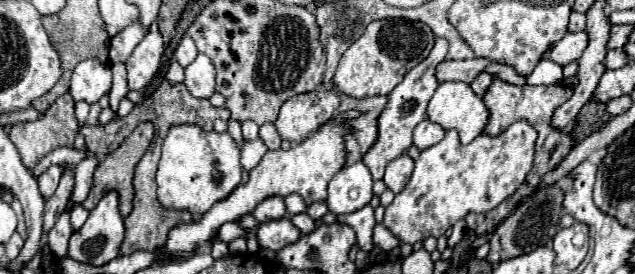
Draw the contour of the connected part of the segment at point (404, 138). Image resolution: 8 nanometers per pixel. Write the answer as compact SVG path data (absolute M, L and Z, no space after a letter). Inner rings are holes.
M436 40L432 52L428 54L428 58L424 58L416 68L412 68L404 80L390 92L386 110L380 116L380 140L374 144L374 148L368 152L368 156L364 156L364 164L368 164L372 178L380 180L384 176L384 168L390 160L394 160L396 156L404 154L410 144L412 144L412 130L416 128L416 124L420 124L426 118L426 106L430 102L430 98L434 96L436 88L438 88L438 78L436 78L436 66L444 60L448 52L448 42L446 40Z

